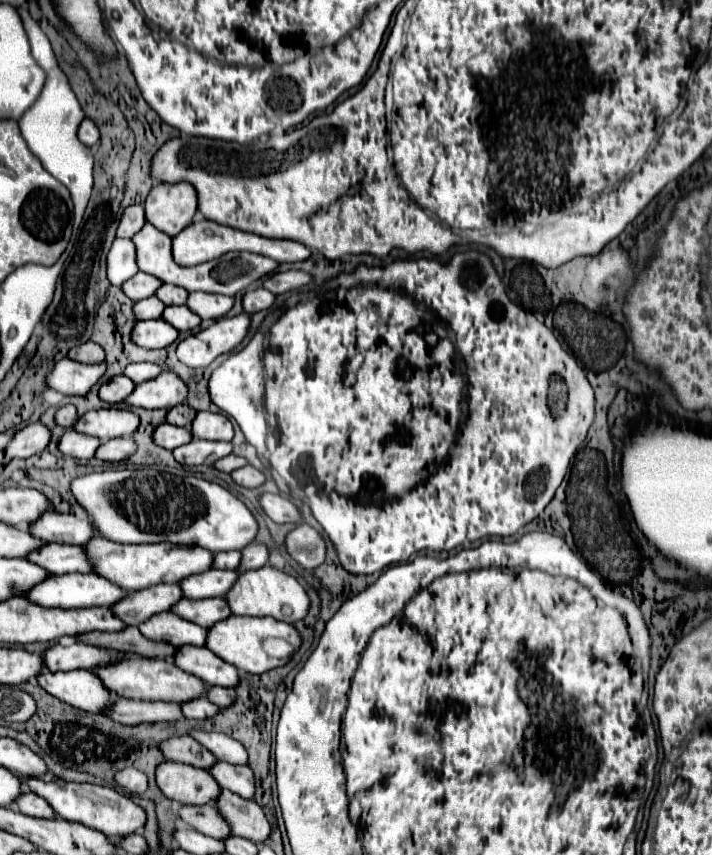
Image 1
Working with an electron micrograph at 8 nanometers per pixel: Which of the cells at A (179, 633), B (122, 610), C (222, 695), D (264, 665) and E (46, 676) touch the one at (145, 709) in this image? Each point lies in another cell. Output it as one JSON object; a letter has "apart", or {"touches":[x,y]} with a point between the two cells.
{"A":"apart","B":"apart","C":"apart","D":"apart","E":{"touches":[112,706]}}

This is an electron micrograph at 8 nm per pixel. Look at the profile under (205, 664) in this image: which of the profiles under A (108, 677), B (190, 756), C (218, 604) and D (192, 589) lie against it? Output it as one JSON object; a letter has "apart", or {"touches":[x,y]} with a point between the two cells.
{"A":{"touches":[189,672]},"B":"apart","C":"apart","D":"apart"}

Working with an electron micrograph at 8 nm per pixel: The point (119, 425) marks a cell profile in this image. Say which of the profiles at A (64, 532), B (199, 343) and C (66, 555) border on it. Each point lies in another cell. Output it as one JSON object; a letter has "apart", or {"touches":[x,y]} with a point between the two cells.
{"A":"apart","B":"apart","C":"apart"}

